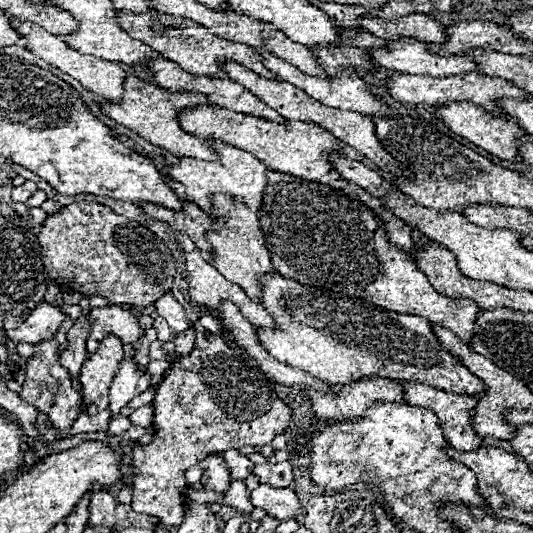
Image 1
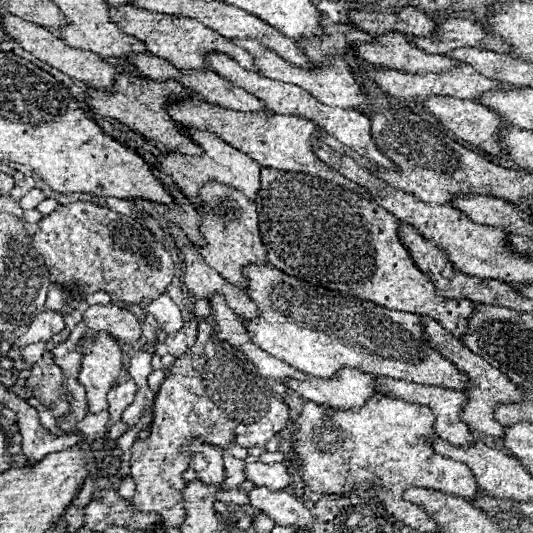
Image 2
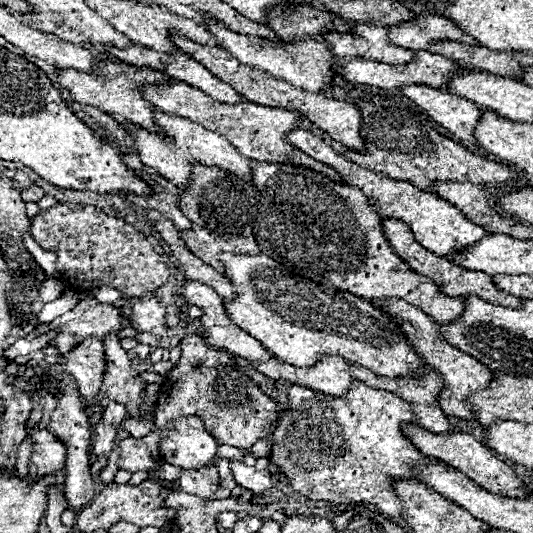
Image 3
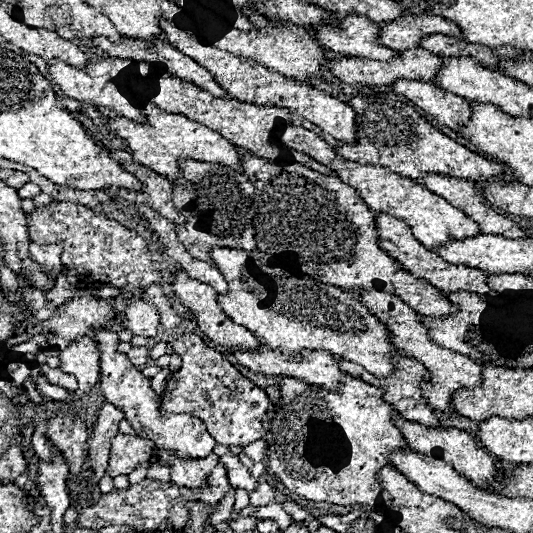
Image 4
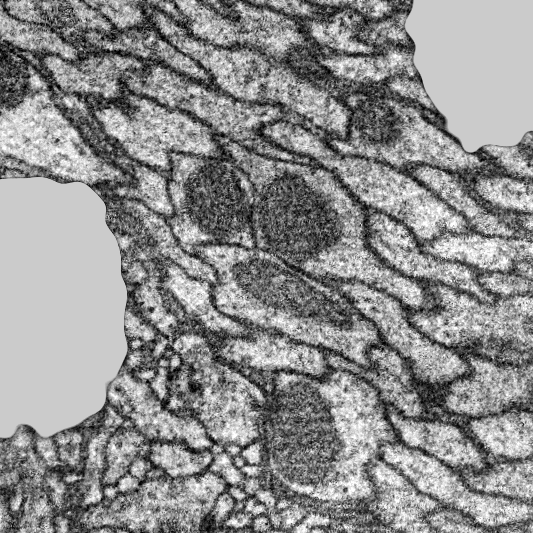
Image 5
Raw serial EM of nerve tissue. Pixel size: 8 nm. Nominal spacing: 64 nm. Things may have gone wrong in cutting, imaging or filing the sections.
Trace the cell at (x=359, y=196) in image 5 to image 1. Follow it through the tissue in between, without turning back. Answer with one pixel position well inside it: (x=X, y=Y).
(x=495, y=255)

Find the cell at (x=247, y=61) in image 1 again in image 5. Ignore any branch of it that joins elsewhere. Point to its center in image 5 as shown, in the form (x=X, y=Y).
(x=122, y=5)

